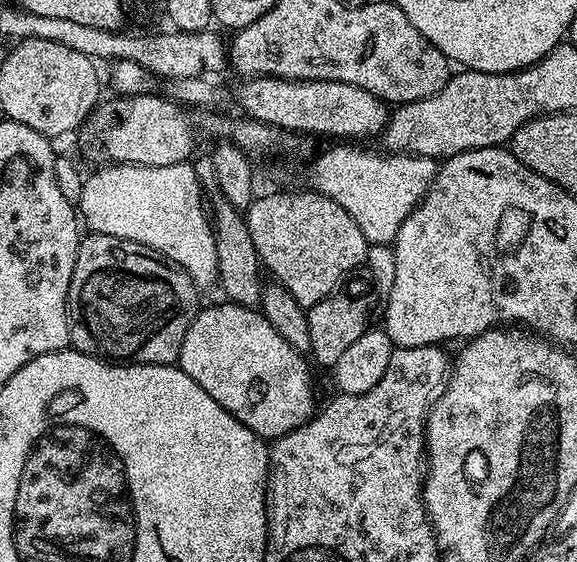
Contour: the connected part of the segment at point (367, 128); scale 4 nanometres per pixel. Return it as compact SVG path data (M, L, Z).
M243 78L240 86L233 90L233 98L239 101L244 115L255 118L270 126L282 130L292 130L295 133L316 136L324 134L327 140L359 140L355 138L371 138L380 133L387 125L389 117L388 103L373 96L373 92L365 92L365 88L357 88L353 84L334 82L333 80L289 80L288 78Z

